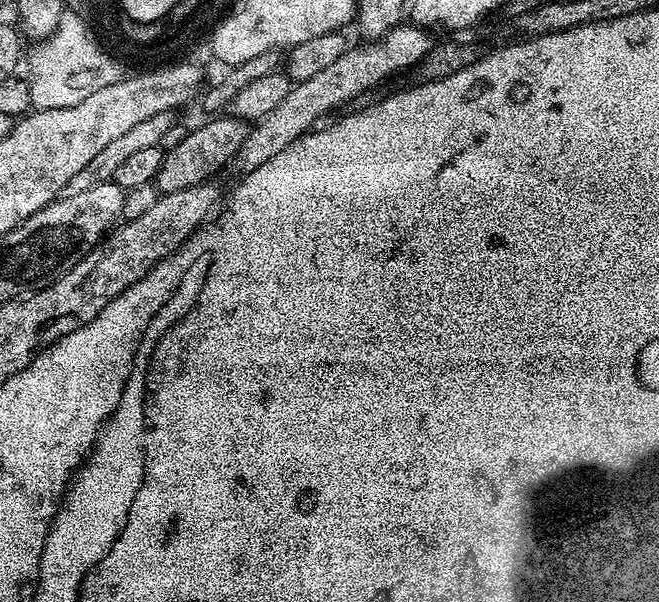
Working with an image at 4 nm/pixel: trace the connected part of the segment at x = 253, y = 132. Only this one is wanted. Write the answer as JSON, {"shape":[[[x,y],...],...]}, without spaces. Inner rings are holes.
{"shape":[[[401,22],[396,27],[386,33],[386,35],[373,39],[371,42],[360,42],[357,48],[349,47],[336,62],[331,63],[326,70],[319,71],[314,78],[297,83],[292,86],[286,98],[274,110],[270,110],[268,114],[255,121],[248,129],[248,137],[246,142],[242,142],[242,146],[238,146],[238,152],[234,154],[230,163],[231,171],[240,172],[239,174],[247,174],[258,170],[258,166],[262,166],[262,162],[270,162],[270,158],[274,158],[274,154],[286,150],[286,146],[290,146],[290,142],[294,142],[298,138],[302,138],[307,132],[313,131],[321,123],[320,120],[327,112],[332,112],[335,108],[342,104],[347,105],[356,96],[369,93],[378,84],[382,83],[387,76],[392,76],[395,72],[400,72],[403,68],[412,69],[419,65],[420,61],[428,55],[428,52],[434,47],[433,33],[429,29],[421,28],[415,22]]]}

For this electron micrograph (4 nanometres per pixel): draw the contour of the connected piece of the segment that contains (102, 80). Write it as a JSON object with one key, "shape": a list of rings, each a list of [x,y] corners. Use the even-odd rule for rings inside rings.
{"shape":[[[72,17],[65,18],[60,32],[55,32],[57,36],[53,37],[48,44],[33,43],[32,53],[27,53],[26,64],[28,60],[27,82],[32,95],[32,108],[39,110],[42,108],[61,108],[62,106],[78,106],[78,102],[82,102],[86,98],[90,98],[90,94],[94,94],[94,90],[102,90],[102,86],[110,86],[114,82],[118,82],[117,67],[112,60],[100,51],[97,51],[96,44],[92,43],[89,36],[74,36],[74,24],[80,28],[82,26],[80,20]]]}

